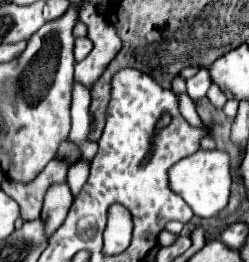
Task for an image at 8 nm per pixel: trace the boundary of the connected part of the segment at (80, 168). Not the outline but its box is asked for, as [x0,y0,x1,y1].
[66,159,90,197]

